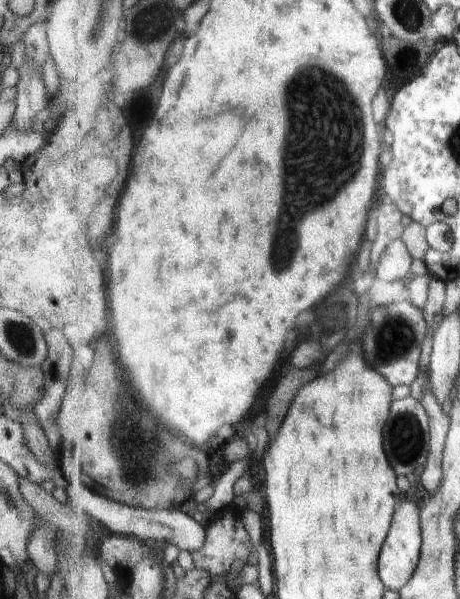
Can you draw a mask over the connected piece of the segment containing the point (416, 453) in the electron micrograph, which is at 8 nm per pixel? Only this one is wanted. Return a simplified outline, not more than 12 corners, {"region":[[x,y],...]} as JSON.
{"region":[[412,396],[395,400],[385,429],[399,475],[425,468],[431,416]]}

